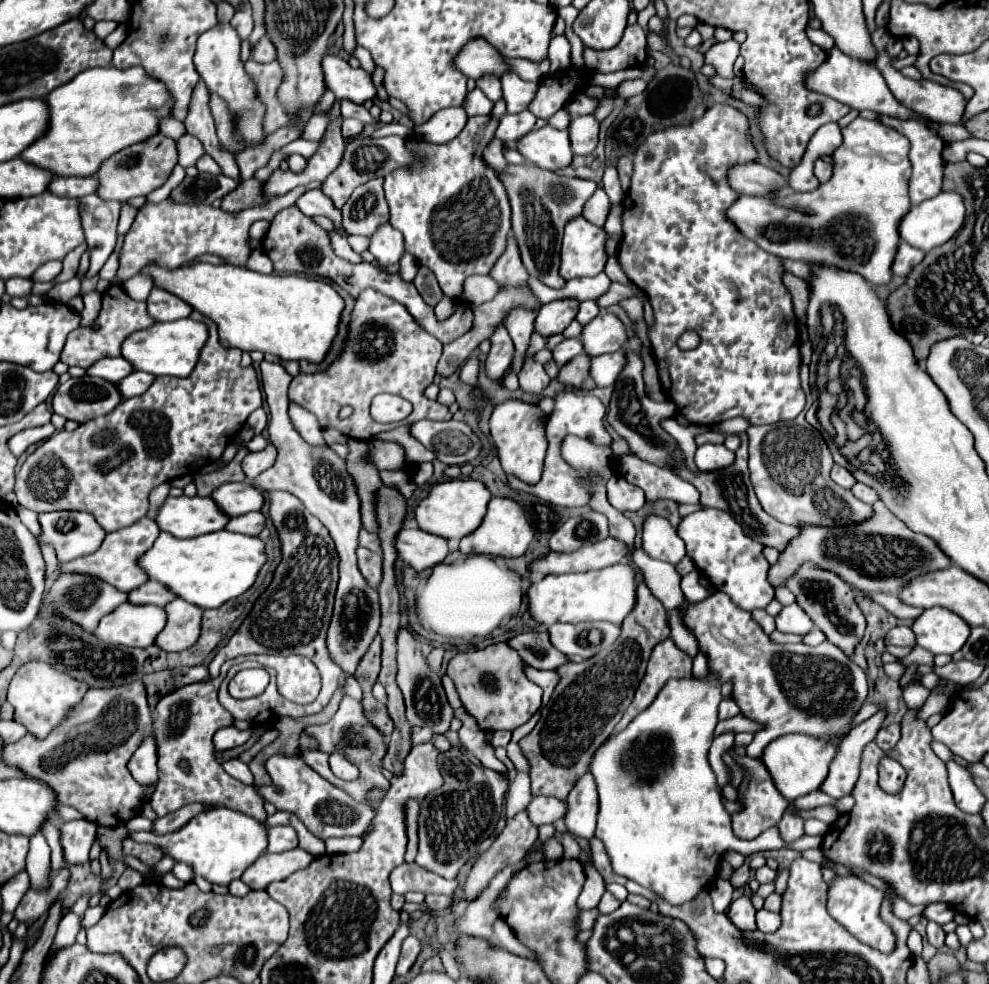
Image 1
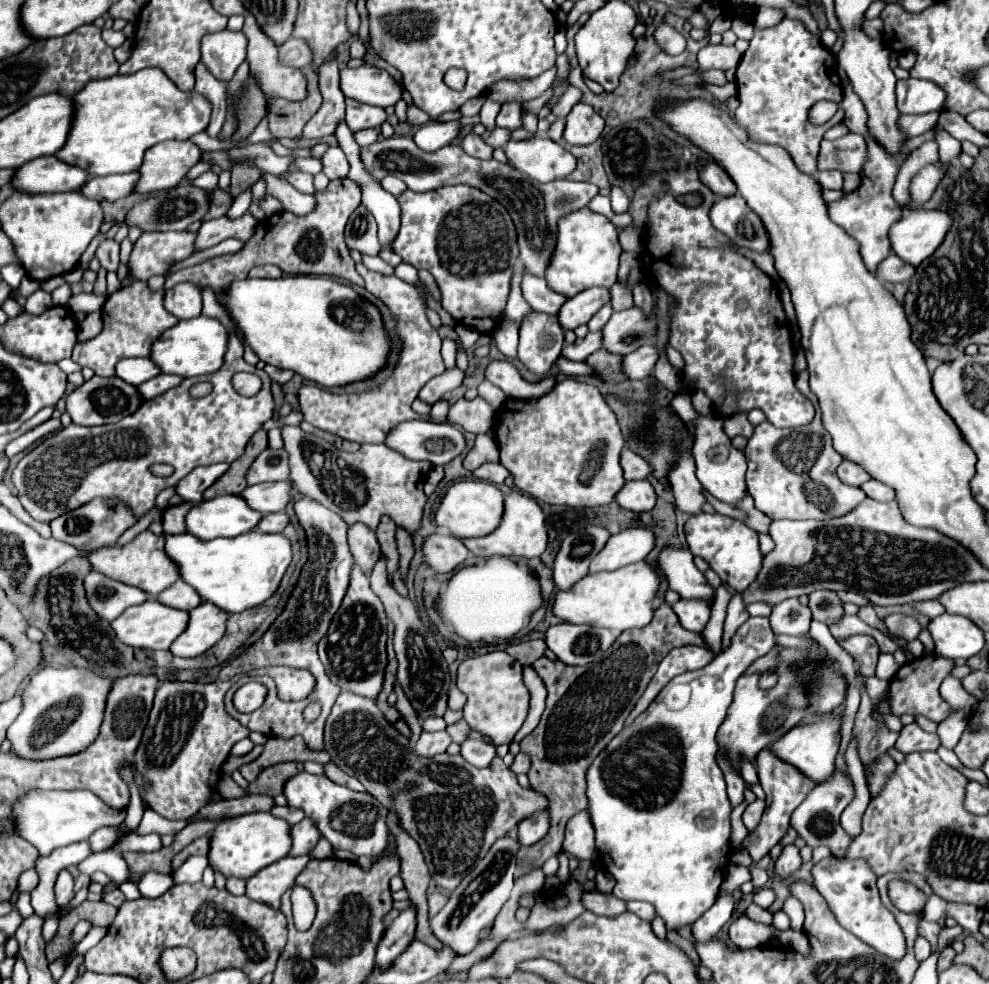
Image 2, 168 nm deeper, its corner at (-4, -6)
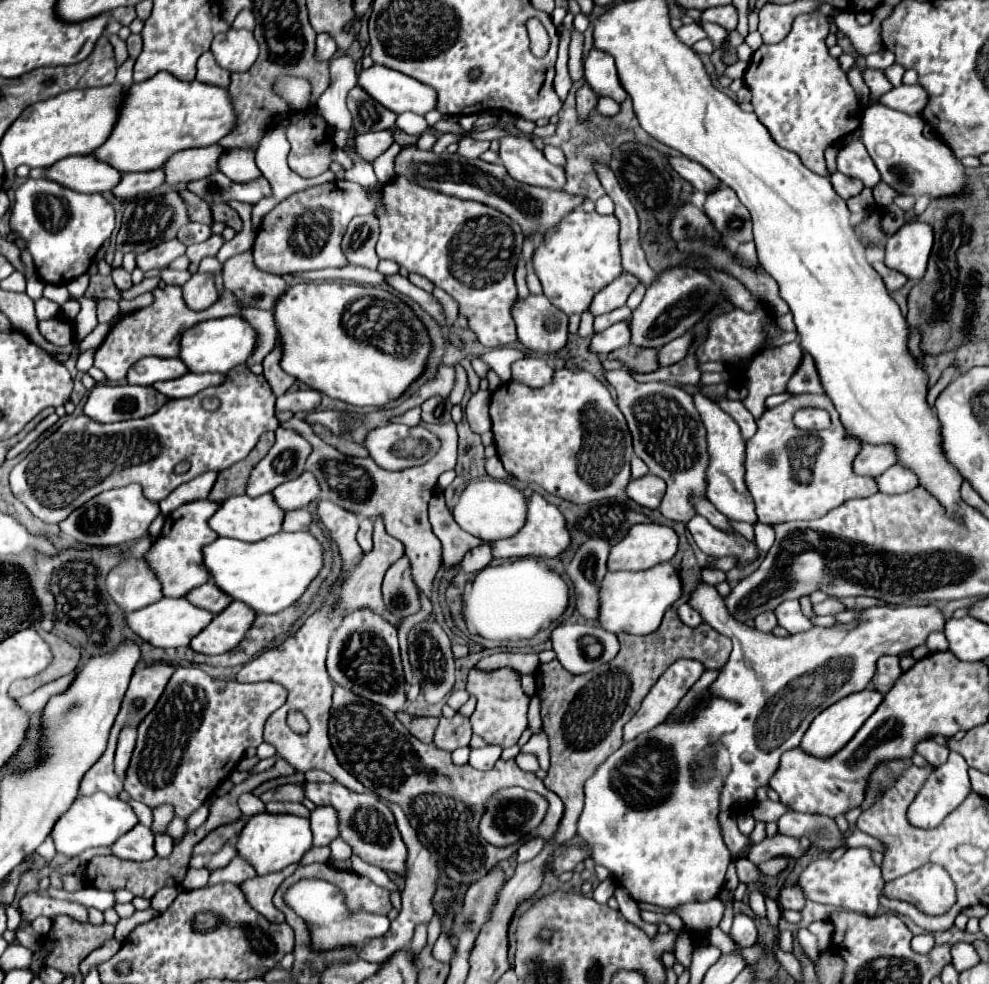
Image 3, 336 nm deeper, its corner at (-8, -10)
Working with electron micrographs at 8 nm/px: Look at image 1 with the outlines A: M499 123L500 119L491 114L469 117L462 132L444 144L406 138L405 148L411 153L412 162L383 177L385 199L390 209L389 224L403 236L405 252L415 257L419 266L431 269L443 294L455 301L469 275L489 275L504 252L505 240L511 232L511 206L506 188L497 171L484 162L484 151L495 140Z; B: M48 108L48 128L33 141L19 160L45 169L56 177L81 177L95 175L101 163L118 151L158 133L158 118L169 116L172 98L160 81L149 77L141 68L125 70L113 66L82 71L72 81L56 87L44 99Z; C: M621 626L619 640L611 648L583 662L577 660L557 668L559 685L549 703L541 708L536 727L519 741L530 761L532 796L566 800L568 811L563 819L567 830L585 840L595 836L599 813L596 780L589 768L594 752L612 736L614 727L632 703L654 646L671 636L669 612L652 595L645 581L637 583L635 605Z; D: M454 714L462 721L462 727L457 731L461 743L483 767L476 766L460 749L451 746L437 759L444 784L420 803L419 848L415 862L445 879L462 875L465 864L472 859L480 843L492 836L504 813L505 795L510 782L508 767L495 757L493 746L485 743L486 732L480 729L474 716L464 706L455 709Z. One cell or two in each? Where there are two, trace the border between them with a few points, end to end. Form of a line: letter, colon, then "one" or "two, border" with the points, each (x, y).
A: one
B: one
C: two, border (588, 767), (574, 783), (565, 799)
D: two, border (482, 767), (489, 767), (507, 775)

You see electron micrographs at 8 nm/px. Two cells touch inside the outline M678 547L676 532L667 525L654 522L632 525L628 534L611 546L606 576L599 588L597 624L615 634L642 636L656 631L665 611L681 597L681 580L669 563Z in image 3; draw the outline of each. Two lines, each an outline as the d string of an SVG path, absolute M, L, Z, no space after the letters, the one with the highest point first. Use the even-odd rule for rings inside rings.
M641 523L630 527L628 534L611 546L607 572L643 571L667 563L678 553L676 532L667 525Z
M669 562L659 563L643 571L606 572L599 588L597 624L610 633L648 635L658 629L664 613L682 593L678 572Z

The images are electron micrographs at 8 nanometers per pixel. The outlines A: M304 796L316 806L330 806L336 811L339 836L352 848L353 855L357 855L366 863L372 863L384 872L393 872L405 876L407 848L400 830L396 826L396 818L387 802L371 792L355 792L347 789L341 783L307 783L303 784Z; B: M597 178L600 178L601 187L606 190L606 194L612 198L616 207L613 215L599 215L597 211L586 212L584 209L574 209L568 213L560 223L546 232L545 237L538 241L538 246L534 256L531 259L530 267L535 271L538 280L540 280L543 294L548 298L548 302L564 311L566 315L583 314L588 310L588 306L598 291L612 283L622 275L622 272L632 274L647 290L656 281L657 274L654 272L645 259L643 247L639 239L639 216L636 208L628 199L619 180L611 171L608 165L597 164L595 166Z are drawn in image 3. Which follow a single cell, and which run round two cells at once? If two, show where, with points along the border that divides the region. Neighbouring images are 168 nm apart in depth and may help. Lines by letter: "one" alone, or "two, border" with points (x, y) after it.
A: one
B: two, border (613, 213), (618, 221), (617, 237), (623, 271)

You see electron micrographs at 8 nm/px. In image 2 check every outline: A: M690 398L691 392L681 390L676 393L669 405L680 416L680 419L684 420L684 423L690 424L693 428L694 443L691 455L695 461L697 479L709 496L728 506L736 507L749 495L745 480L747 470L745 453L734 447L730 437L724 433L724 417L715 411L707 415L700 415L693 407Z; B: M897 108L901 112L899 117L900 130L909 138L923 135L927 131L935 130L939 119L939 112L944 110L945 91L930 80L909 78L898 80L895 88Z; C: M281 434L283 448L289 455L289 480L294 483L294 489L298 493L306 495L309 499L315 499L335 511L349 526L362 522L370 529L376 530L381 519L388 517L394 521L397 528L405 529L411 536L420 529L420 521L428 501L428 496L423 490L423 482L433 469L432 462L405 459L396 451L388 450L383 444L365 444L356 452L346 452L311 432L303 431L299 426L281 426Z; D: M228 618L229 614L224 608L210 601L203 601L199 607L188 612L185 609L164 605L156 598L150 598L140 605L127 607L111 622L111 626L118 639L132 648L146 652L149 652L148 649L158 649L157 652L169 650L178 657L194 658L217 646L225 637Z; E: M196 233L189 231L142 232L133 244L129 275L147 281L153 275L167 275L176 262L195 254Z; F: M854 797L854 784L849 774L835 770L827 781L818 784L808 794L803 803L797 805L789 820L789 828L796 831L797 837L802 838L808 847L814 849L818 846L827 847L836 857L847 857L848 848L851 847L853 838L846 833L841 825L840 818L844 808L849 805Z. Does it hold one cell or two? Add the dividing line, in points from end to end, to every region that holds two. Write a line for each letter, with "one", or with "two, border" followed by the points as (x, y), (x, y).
A: one
B: two, border (938, 112), (919, 113), (901, 114)
C: one
D: two, border (189, 612), (185, 629), (169, 646), (169, 649)
E: one
F: one

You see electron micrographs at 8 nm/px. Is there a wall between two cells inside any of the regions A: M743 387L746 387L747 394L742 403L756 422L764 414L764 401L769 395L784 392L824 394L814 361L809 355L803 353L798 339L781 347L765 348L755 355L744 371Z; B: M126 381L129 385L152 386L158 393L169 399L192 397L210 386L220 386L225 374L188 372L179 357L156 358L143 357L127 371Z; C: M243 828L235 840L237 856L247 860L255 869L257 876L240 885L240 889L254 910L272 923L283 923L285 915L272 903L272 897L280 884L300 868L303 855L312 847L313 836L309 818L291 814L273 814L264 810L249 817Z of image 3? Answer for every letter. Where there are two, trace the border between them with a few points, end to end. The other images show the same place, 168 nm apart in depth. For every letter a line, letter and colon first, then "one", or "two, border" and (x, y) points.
A: two, border (803, 353), (799, 365), (786, 383), (787, 391)
B: two, border (187, 373), (168, 380), (159, 380), (150, 385)
C: two, border (299, 864), (293, 862), (279, 870), (257, 876)

